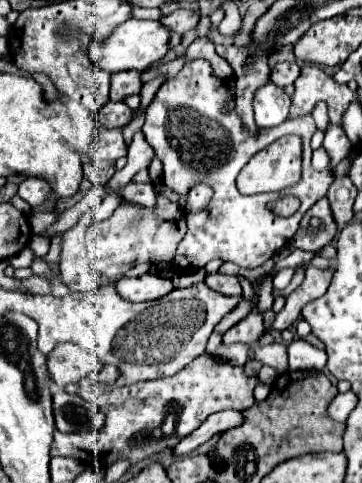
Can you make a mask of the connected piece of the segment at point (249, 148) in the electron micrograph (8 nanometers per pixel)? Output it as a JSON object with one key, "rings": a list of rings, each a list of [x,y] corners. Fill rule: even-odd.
{"rings":[[[194,59],[188,61],[174,79],[160,85],[154,101],[146,109],[142,133],[164,165],[162,183],[182,193],[182,197],[186,197],[196,183],[208,183],[214,189],[214,197],[202,213],[185,215],[186,237],[180,241],[176,253],[178,259],[182,257],[182,267],[202,267],[212,259],[232,261],[242,269],[262,267],[294,237],[304,213],[326,195],[332,183],[332,173],[316,171],[310,165],[310,137],[316,131],[312,115],[304,119],[288,119],[280,127],[262,129],[258,137],[250,137],[240,127],[240,119],[234,109],[230,115],[222,113],[222,105],[226,101],[226,83],[212,73],[206,59]],[[284,135],[298,135],[302,139],[302,179],[286,189],[288,195],[296,195],[302,201],[300,209],[292,217],[278,217],[268,209],[268,201],[276,199],[274,193],[242,195],[236,187],[236,175],[250,157]]]}

